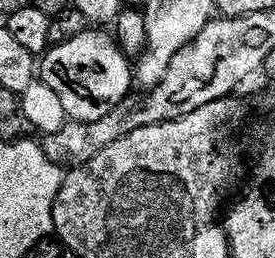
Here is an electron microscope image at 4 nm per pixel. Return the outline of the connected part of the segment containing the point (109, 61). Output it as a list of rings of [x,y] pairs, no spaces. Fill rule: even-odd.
[[[88,28],[80,32],[80,36],[72,36],[72,40],[64,40],[51,45],[41,59],[40,66],[46,69],[45,77],[54,86],[56,96],[64,106],[67,119],[76,122],[100,120],[119,102],[127,97],[132,86],[132,66],[127,55],[109,33],[101,34],[101,29]],[[43,61],[43,62],[42,62]],[[58,82],[63,82],[61,86]]]

